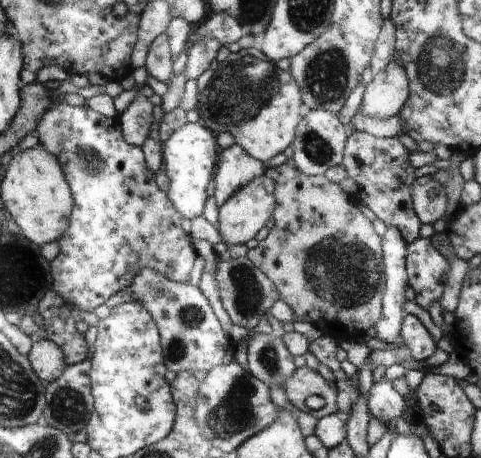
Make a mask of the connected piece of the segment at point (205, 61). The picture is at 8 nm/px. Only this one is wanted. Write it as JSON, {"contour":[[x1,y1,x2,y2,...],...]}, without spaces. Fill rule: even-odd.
{"contour":[[202,39,188,47,188,63,184,69,184,75,188,81,196,81,206,69,216,71,218,53,224,49,224,45,218,39]]}

